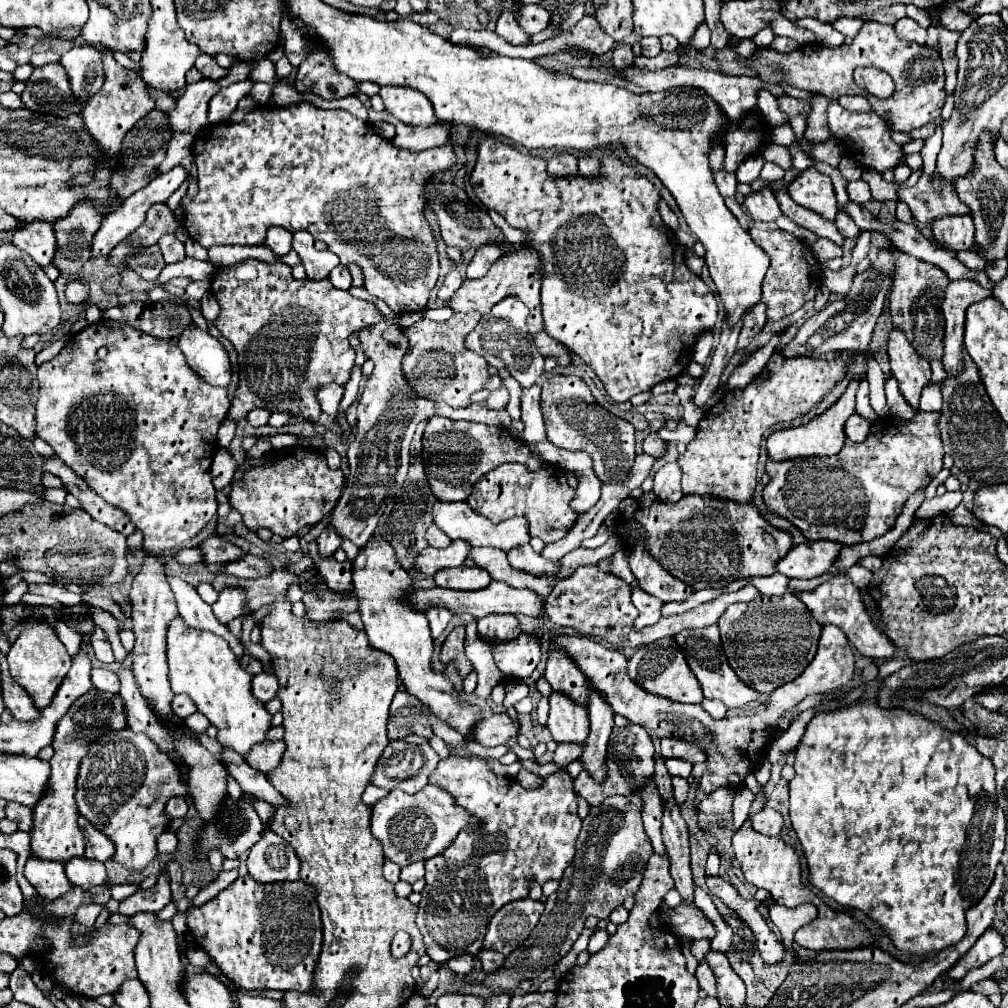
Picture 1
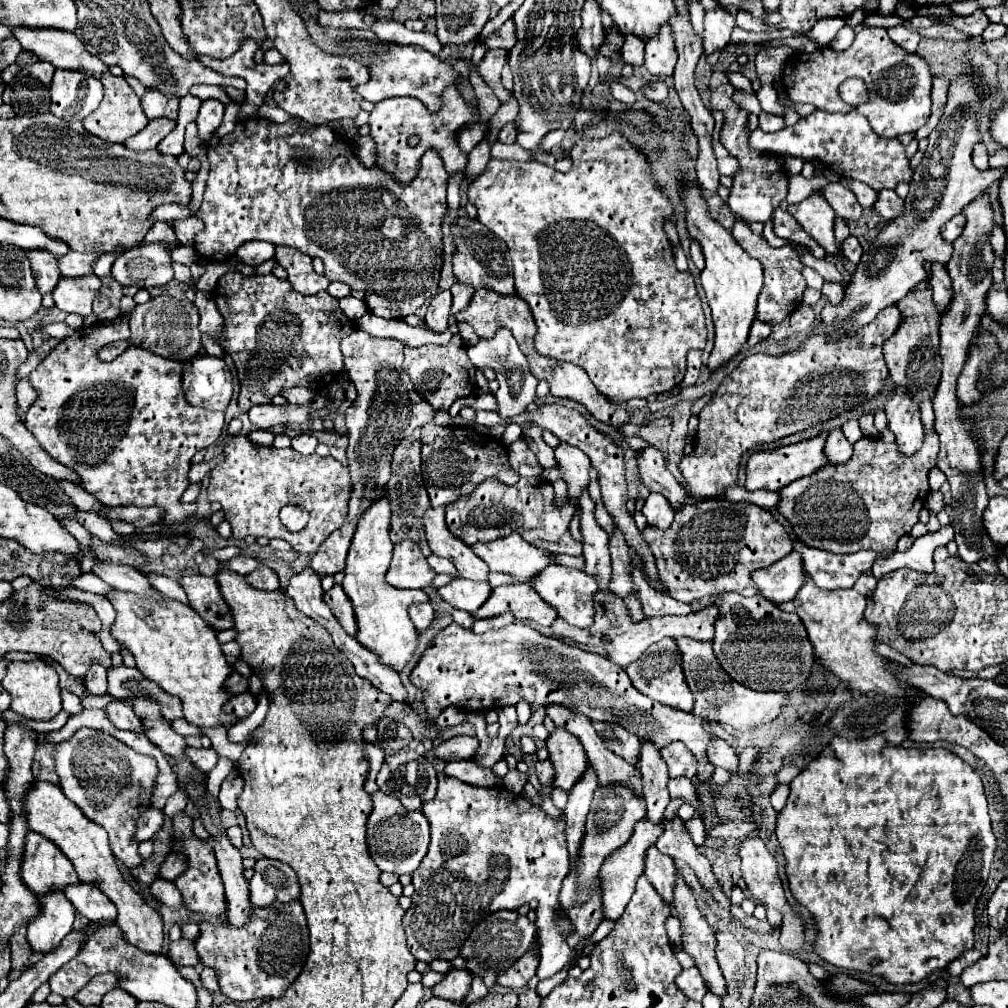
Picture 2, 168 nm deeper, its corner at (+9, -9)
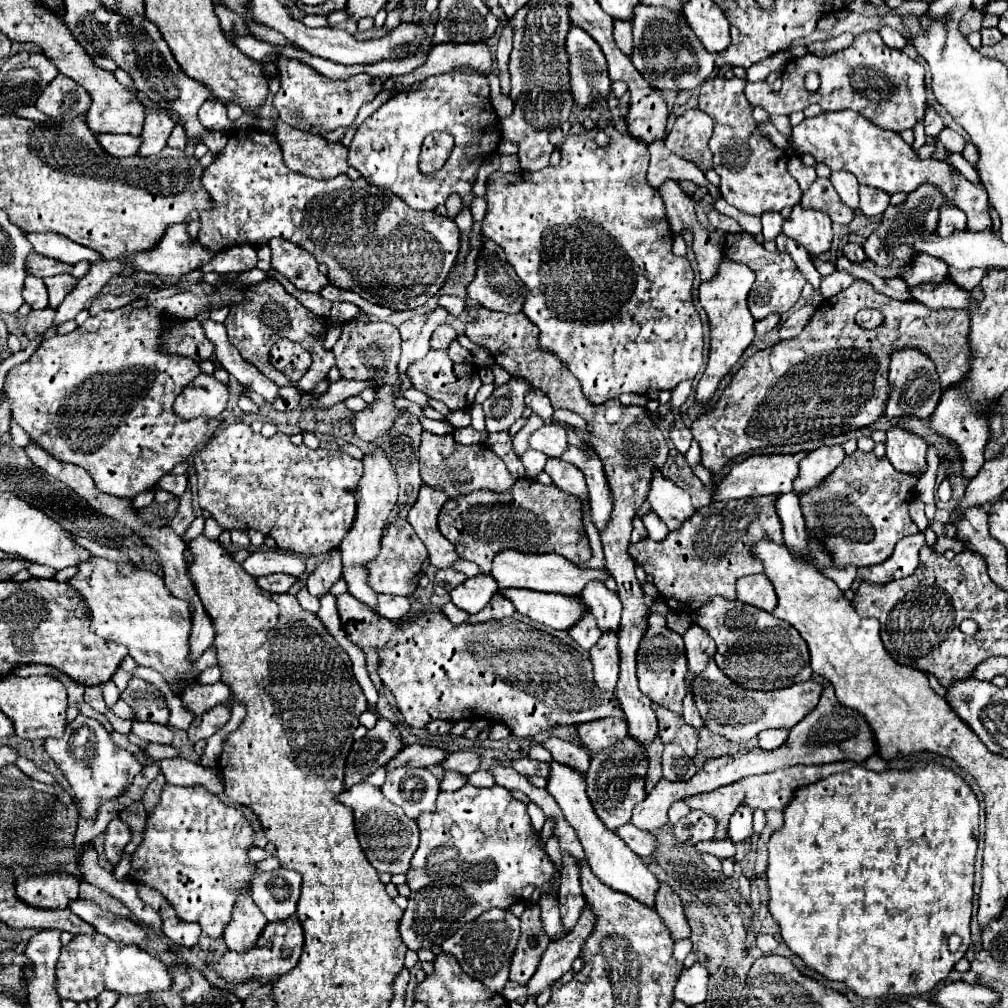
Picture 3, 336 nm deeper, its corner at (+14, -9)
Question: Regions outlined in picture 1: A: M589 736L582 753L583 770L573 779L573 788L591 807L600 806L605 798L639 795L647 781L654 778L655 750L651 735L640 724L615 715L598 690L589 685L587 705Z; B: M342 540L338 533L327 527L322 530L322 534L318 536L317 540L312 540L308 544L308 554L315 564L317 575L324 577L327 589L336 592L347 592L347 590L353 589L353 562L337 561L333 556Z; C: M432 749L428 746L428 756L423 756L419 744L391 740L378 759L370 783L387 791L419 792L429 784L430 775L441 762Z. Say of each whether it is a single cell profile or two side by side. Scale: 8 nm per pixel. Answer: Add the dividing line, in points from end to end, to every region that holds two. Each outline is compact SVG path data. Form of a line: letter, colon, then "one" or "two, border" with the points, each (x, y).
A: two, border (615, 715), (604, 758), (605, 776), (601, 781), (596, 781), (583, 769)
B: two, border (317, 540), (318, 553), (321, 556), (332, 555)
C: one

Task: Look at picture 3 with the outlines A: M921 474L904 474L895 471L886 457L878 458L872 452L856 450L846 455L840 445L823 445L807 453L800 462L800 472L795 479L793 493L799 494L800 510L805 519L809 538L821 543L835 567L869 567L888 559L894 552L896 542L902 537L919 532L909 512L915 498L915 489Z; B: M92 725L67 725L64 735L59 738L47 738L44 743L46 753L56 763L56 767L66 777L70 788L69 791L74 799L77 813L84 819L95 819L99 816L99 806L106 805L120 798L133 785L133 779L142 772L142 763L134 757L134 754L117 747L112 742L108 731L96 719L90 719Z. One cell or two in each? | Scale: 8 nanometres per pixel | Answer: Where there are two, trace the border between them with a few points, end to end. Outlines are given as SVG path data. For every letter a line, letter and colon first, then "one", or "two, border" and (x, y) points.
A: two, border (846, 455), (816, 486), (803, 490), (799, 494)
B: one

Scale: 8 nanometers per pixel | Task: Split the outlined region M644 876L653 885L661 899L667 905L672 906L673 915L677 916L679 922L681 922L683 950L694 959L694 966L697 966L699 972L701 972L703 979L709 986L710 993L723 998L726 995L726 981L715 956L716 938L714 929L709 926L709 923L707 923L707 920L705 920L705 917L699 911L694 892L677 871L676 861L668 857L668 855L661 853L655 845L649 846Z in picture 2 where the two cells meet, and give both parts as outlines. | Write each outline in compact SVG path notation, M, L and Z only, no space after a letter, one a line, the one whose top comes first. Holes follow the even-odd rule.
M649 846L645 861L644 876L653 885L661 899L669 906L674 904L674 883L676 882L676 861L664 855L657 847Z
M678 871L674 883L674 904L672 908L673 915L677 916L679 922L681 922L683 950L694 959L694 966L697 966L699 972L701 972L703 979L709 986L710 993L723 998L726 995L726 981L715 956L716 938L714 929L709 926L709 923L699 911L693 890L685 883Z

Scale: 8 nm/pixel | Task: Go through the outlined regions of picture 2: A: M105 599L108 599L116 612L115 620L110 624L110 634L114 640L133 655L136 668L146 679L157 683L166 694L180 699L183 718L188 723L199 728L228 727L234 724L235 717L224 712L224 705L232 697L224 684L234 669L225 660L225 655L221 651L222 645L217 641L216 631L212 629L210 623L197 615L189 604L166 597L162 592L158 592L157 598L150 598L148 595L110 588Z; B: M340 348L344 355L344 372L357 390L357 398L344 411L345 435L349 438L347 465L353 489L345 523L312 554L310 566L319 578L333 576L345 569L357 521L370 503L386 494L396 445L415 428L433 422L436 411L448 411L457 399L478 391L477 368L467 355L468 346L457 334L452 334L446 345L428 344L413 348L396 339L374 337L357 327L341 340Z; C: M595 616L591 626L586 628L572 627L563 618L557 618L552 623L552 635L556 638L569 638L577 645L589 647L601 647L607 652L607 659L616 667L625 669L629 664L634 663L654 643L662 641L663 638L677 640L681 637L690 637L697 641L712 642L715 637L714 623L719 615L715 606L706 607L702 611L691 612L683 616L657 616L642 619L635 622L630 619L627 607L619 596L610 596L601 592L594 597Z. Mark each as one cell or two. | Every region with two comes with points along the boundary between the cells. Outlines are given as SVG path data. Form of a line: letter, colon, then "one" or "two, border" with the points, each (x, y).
A: one
B: two, border (404, 346), (401, 366), (403, 372), (411, 380), (416, 392), (436, 410)
C: one

